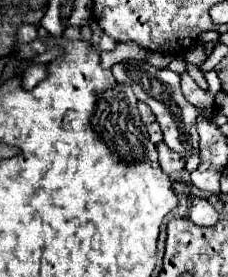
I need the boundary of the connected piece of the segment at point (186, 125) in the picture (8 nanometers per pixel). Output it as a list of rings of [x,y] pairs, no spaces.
[[[126,61],[116,63],[112,67],[112,75],[116,77],[118,83],[130,85],[132,91],[136,93],[138,101],[144,101],[146,105],[150,105],[150,109],[156,115],[158,125],[162,127],[164,143],[186,159],[186,171],[194,171],[200,165],[198,143],[196,143],[196,127],[194,127],[198,111],[184,99],[182,89],[180,89],[180,75],[170,71],[170,69],[152,67],[146,61],[132,61],[132,65]]]

